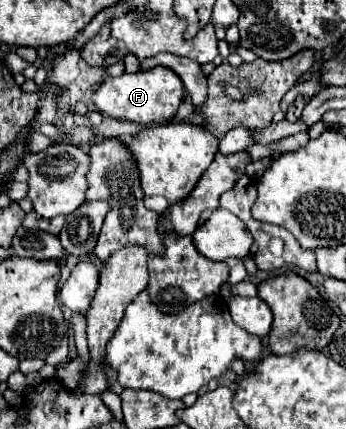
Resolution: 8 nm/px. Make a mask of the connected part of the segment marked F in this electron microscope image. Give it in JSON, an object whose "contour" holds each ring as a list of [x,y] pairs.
{"contour":[[[155,67],[139,73],[123,73],[121,77],[105,77],[99,89],[93,93],[93,103],[101,111],[101,115],[141,125],[169,123],[175,117],[183,99],[185,91],[183,85],[179,83],[179,77],[165,67]]]}

